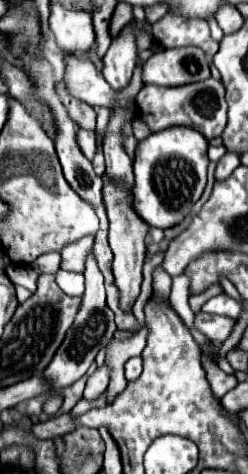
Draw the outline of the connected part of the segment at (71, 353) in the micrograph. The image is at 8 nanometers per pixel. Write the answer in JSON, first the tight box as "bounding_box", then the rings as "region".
{"bounding_box":[44,251,116,387],"region":[[[88,251],[86,255],[86,269],[84,269],[84,277],[86,277],[86,291],[82,295],[82,305],[78,309],[76,321],[74,325],[68,329],[62,345],[58,347],[54,359],[50,361],[50,365],[44,369],[44,377],[50,379],[56,387],[68,387],[74,381],[78,381],[88,367],[94,363],[98,351],[102,347],[106,347],[110,343],[110,339],[114,337],[116,325],[114,325],[114,311],[106,305],[106,295],[104,295],[104,279],[102,273],[98,269],[98,263],[94,261],[94,253]]]}

